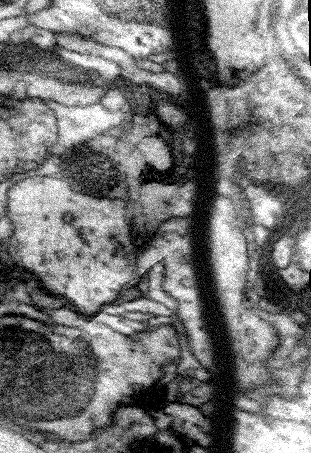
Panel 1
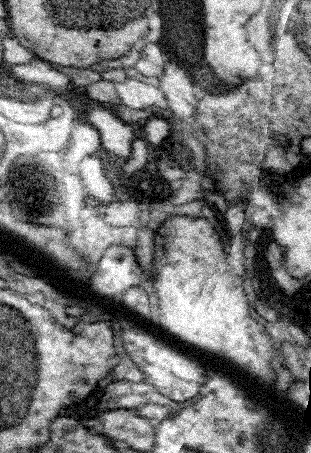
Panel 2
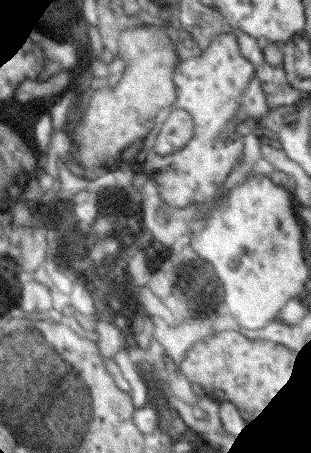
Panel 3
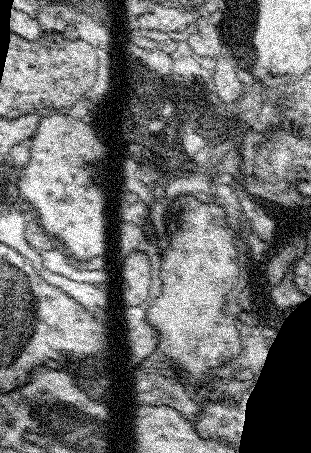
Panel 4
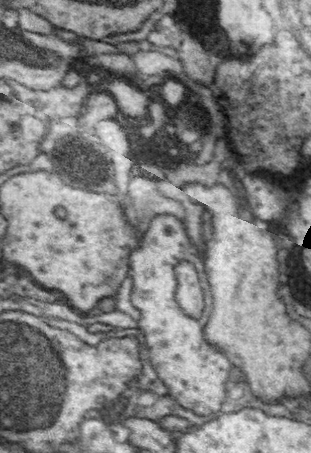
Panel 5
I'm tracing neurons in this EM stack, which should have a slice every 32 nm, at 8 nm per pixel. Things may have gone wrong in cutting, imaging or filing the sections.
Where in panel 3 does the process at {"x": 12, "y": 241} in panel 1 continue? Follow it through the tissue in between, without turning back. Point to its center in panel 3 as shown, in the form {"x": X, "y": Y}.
{"x": 252, "y": 240}

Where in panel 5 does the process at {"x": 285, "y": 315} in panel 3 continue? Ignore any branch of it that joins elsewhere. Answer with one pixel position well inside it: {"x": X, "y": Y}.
{"x": 0, "y": 226}

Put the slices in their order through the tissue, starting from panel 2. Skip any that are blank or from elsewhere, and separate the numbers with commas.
2, 5, 1, 4, 3

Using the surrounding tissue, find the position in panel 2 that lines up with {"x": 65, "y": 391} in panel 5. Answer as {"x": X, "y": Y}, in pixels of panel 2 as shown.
{"x": 33, "y": 387}

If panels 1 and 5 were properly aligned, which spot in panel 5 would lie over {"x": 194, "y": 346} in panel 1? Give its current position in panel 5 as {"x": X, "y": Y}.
{"x": 155, "y": 359}

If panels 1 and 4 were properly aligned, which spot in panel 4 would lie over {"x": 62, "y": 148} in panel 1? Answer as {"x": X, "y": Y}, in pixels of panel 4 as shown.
{"x": 97, "y": 95}

